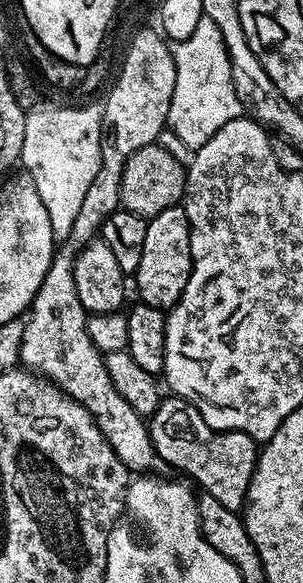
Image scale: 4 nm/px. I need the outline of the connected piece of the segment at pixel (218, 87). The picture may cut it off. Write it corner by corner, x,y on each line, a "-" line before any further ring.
202,16
191,35
170,48
175,61
175,90
171,97
166,126
188,148
194,151
206,144
228,121
240,118
244,107
235,93
226,43
215,21

